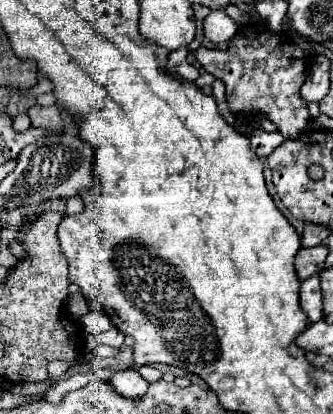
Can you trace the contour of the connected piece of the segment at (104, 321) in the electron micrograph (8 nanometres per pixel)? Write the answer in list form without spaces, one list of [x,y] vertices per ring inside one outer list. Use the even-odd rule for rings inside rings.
[[[89,312],[89,314],[85,314],[85,316],[79,320],[79,324],[81,324],[83,330],[87,330],[87,332],[91,332],[91,334],[99,334],[99,332],[103,332],[103,330],[113,328],[109,316],[103,314],[103,312]]]

